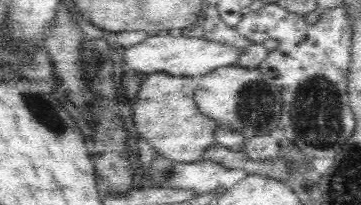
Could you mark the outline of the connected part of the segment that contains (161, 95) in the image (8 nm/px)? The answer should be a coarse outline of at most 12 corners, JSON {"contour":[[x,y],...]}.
{"contour":[[145,75],[139,136],[170,162],[202,161],[217,126],[197,79]]}

